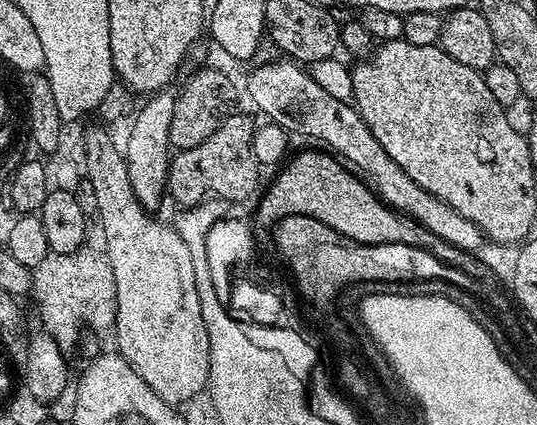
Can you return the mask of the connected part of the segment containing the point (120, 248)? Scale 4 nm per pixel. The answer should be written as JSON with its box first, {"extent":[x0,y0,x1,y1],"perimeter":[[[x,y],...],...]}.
{"extent":[85,127,210,406],"perimeter":[[[94,127],[85,130],[89,136],[89,164],[90,173],[85,178],[88,180],[90,189],[94,192],[94,201],[96,210],[105,217],[106,233],[109,233],[110,253],[113,257],[113,274],[115,275],[116,285],[116,315],[115,325],[113,327],[113,336],[118,336],[117,352],[121,353],[122,358],[129,363],[136,371],[136,375],[140,375],[140,379],[144,379],[144,383],[148,383],[148,387],[152,387],[152,391],[156,391],[156,395],[160,395],[160,399],[164,399],[170,405],[181,406],[181,401],[190,401],[198,392],[207,388],[210,380],[210,348],[208,347],[208,331],[204,331],[204,319],[200,315],[200,298],[196,296],[196,274],[192,272],[192,251],[188,251],[188,243],[184,243],[181,232],[177,228],[174,229],[170,225],[165,225],[162,221],[153,221],[151,214],[136,199],[136,195],[132,191],[132,183],[128,179],[128,167],[126,160],[119,160],[119,153],[114,153],[118,148],[115,139],[109,137],[102,129]]]}

